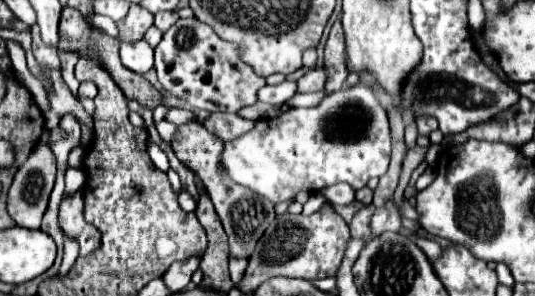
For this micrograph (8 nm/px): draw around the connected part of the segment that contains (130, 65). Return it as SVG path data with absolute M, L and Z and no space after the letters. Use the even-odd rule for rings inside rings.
M144 40L132 44L120 44L120 58L128 70L140 76L144 76L154 66L154 50Z

